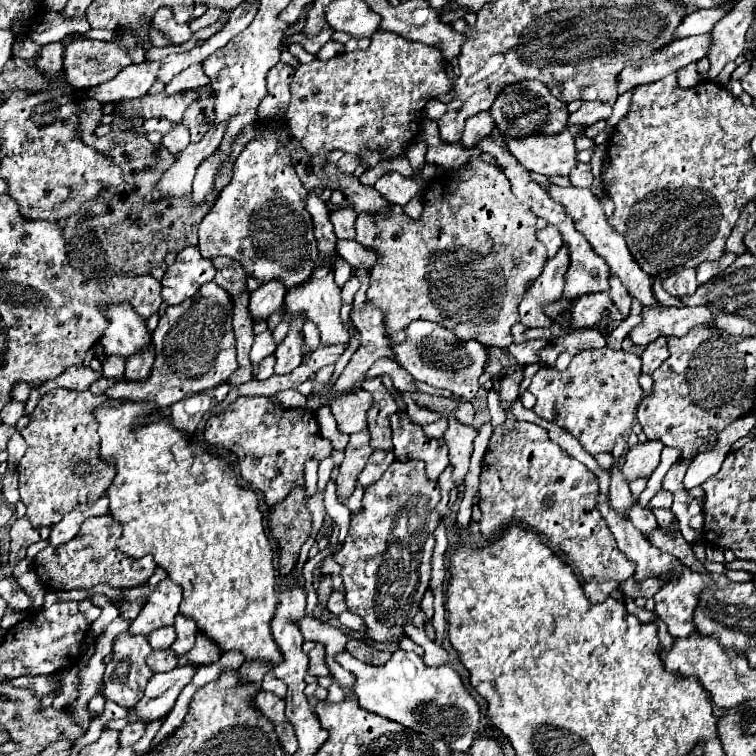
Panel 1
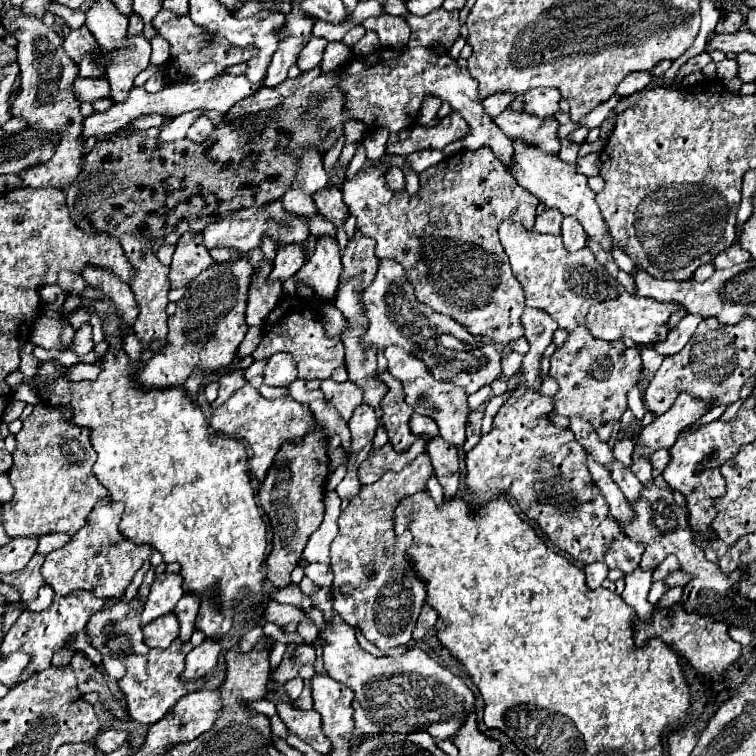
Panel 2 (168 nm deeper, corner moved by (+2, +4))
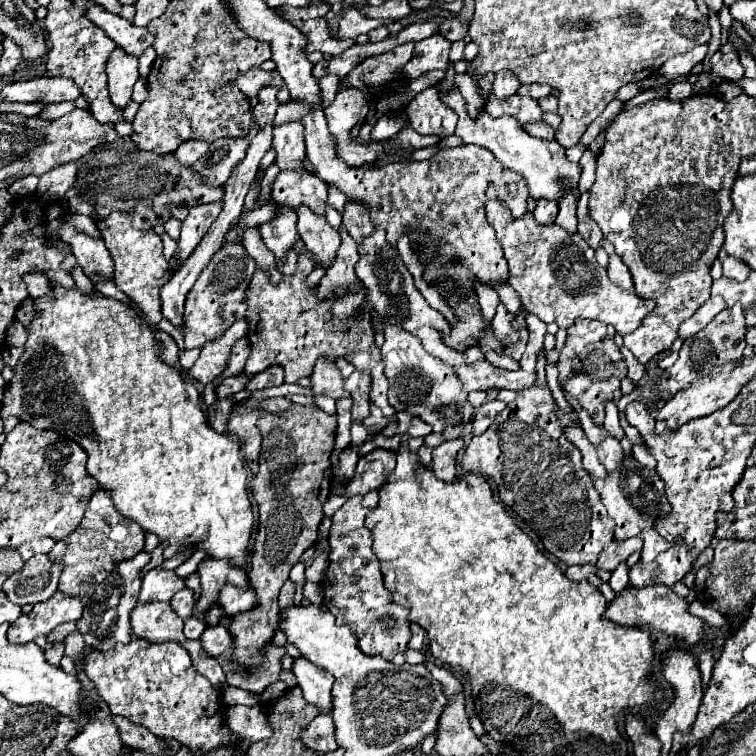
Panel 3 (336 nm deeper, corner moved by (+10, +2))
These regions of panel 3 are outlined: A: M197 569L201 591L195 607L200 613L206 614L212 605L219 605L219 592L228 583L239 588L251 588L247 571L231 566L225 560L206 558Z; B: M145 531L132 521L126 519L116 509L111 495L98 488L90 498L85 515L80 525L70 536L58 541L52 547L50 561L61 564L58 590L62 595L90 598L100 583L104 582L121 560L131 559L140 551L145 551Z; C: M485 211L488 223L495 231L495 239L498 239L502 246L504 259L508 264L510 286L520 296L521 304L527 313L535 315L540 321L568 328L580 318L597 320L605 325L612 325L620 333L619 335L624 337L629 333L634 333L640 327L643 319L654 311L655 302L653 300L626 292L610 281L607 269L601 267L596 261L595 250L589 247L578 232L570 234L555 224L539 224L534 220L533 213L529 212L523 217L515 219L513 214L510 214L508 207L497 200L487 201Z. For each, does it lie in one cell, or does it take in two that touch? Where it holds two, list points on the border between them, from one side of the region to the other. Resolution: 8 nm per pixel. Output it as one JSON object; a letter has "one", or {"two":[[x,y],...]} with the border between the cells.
{"A":"one","B":"one","C":"one"}

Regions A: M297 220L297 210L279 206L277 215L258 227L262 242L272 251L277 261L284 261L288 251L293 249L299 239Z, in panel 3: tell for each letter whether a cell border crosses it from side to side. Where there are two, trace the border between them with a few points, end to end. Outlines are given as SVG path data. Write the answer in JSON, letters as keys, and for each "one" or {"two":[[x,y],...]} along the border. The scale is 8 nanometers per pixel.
{"A":"one"}

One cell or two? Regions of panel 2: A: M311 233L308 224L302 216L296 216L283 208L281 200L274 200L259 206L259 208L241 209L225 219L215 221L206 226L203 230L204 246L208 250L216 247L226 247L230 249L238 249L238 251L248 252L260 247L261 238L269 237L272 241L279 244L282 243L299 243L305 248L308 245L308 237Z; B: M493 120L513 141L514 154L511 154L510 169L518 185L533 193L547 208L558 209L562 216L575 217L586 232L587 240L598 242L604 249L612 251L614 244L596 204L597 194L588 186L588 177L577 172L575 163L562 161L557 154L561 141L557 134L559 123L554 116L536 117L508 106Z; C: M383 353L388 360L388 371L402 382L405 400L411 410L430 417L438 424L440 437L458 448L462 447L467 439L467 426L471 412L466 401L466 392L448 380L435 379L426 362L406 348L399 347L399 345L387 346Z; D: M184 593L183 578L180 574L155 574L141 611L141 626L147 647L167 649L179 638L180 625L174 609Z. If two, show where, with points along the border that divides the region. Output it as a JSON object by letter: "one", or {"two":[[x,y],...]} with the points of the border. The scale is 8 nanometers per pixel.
{"A":"one","B":{"two":[[513,142],[520,138],[556,154]]},"C":"one","D":{"two":[[173,612],[163,613],[142,627]]}}

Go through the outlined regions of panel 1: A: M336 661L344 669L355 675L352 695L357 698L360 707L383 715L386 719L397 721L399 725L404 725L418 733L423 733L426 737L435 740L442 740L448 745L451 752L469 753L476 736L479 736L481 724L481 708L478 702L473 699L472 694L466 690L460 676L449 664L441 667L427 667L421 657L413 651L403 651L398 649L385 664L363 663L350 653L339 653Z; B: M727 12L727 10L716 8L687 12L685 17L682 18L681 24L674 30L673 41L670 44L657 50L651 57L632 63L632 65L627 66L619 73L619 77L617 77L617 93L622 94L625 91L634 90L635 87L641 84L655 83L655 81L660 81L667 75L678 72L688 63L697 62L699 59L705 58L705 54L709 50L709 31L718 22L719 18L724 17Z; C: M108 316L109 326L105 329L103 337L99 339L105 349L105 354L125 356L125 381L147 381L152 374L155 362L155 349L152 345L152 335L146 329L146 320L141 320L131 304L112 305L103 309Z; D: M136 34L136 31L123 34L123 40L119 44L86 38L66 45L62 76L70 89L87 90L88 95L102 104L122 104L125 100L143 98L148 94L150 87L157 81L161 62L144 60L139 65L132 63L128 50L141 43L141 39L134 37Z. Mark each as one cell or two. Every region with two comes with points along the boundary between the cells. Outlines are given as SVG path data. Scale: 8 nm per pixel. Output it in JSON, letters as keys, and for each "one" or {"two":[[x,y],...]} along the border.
{"A":"one","B":{"two":[[708,34],[696,34],[673,40]]},"C":{"two":[[152,345],[145,351],[126,357]]},"D":{"two":[[132,64],[128,63],[110,80],[87,90]]}}

